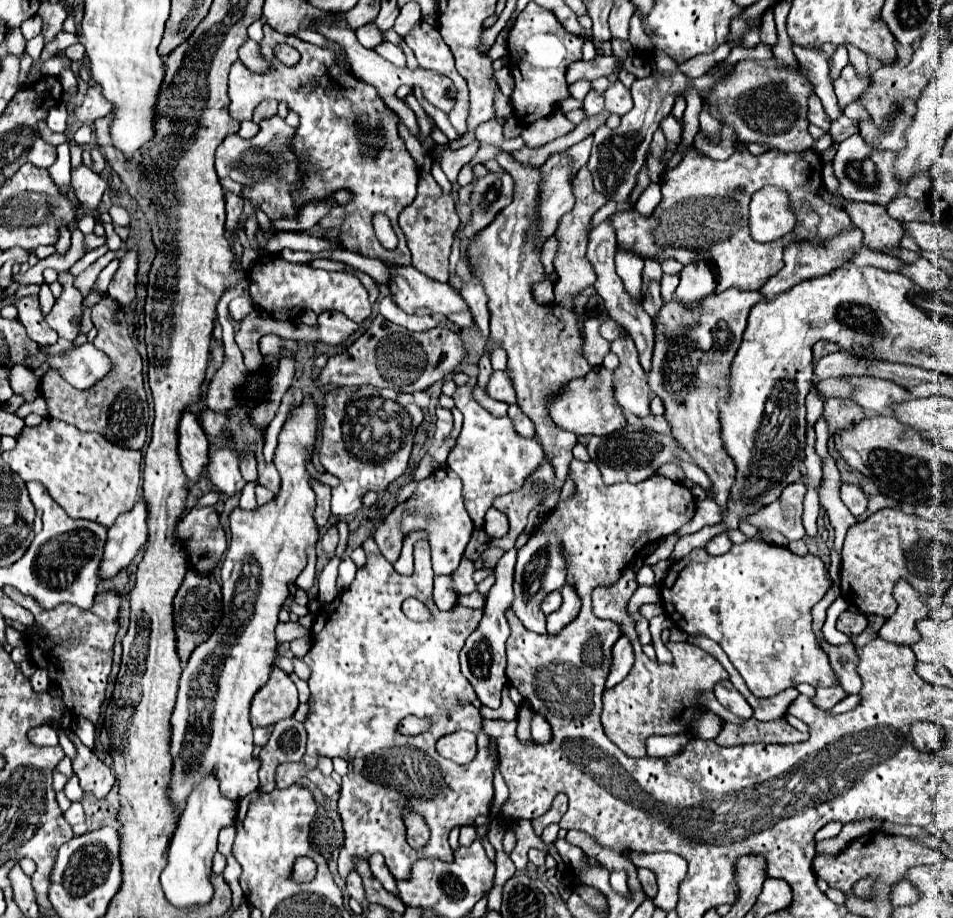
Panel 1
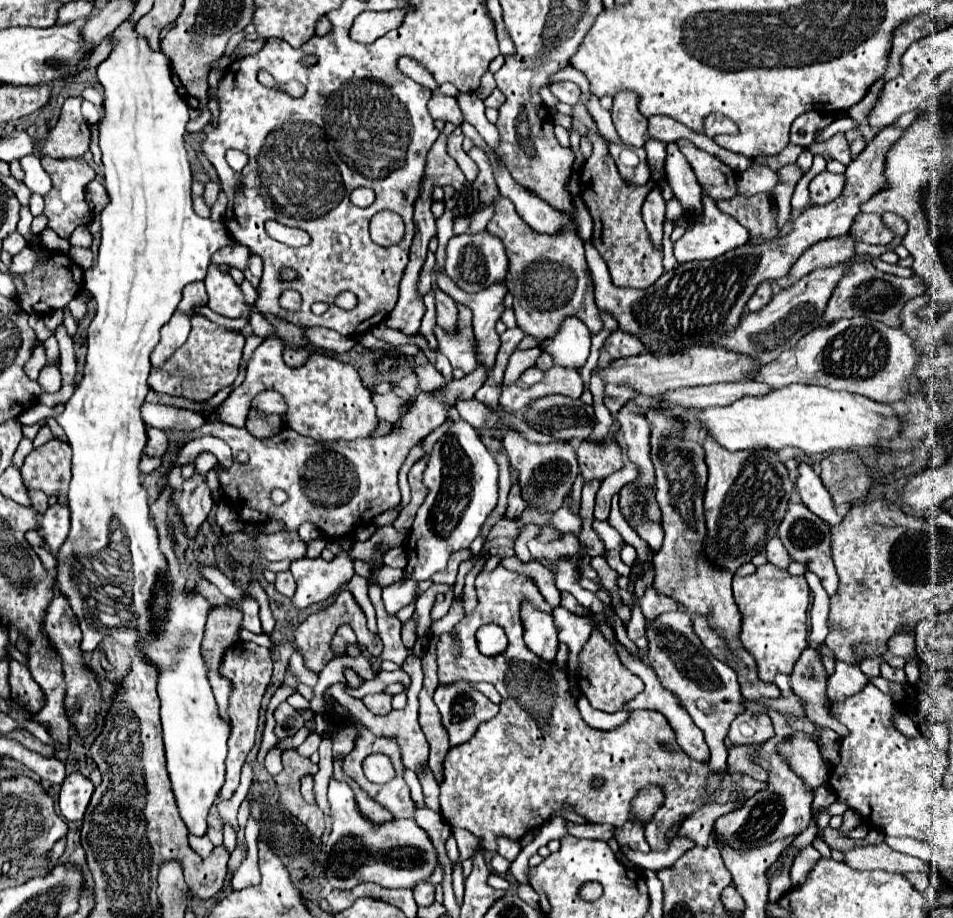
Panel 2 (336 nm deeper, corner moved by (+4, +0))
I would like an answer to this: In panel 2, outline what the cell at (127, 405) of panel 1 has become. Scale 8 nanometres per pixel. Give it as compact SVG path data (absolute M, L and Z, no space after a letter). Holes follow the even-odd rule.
M147 427L147 445L145 445L145 453L151 457L161 457L167 451L167 437L161 429L153 429Z

